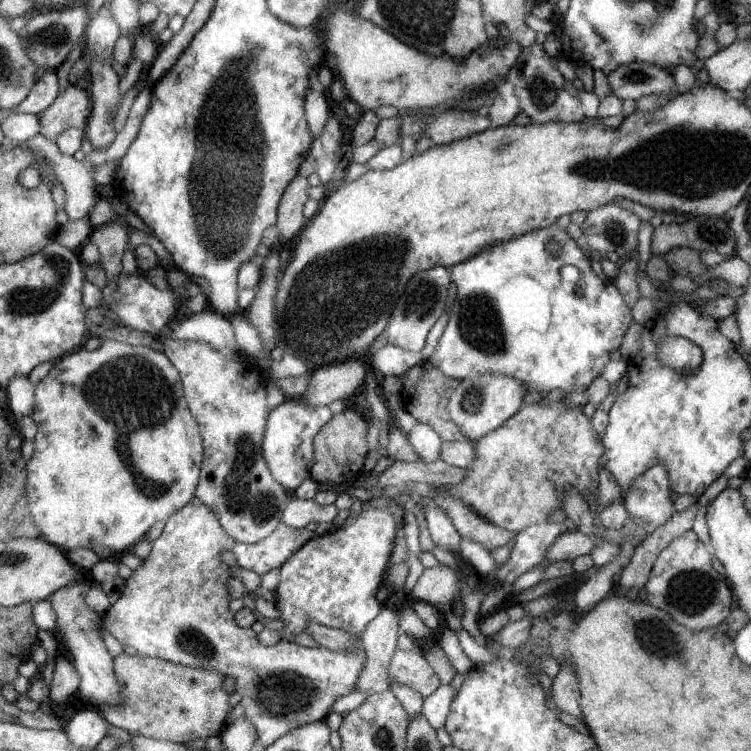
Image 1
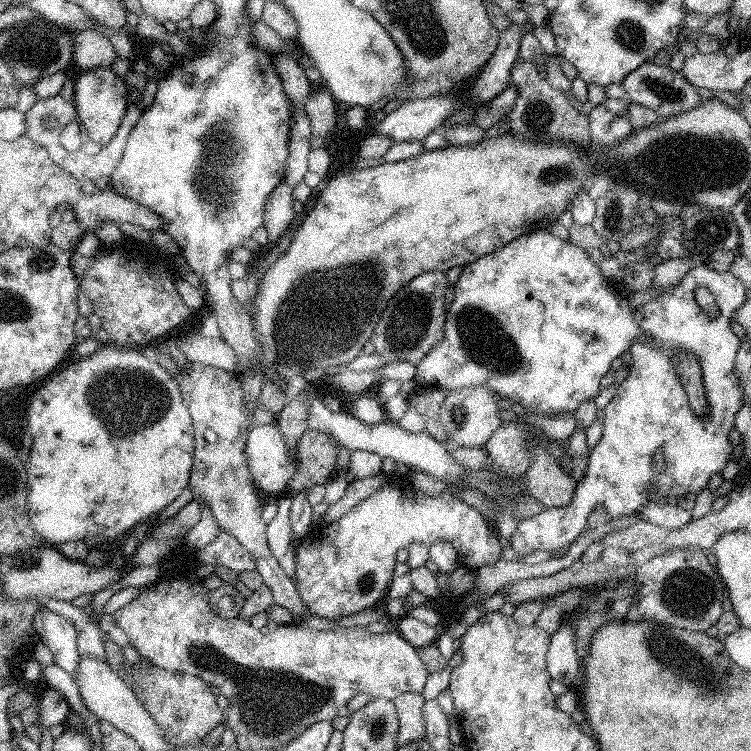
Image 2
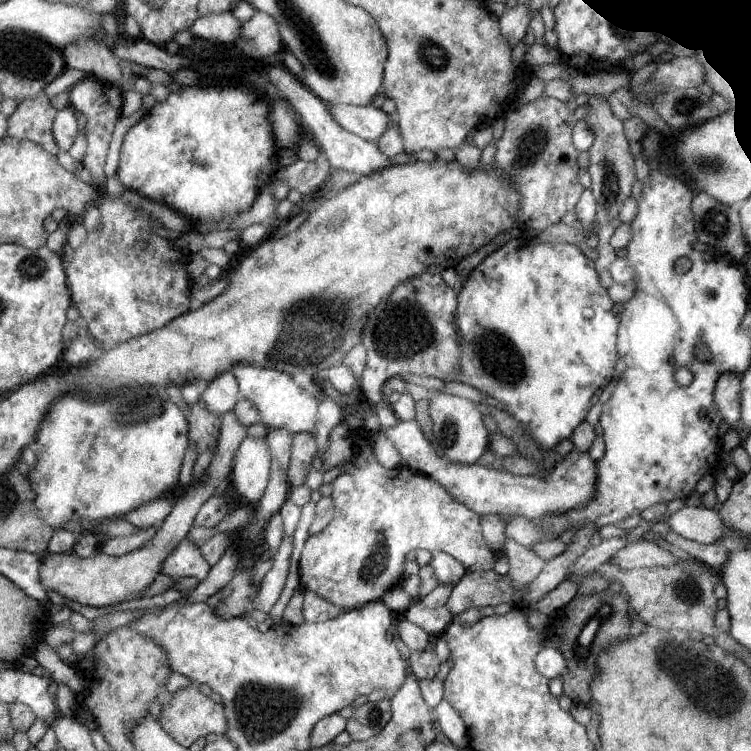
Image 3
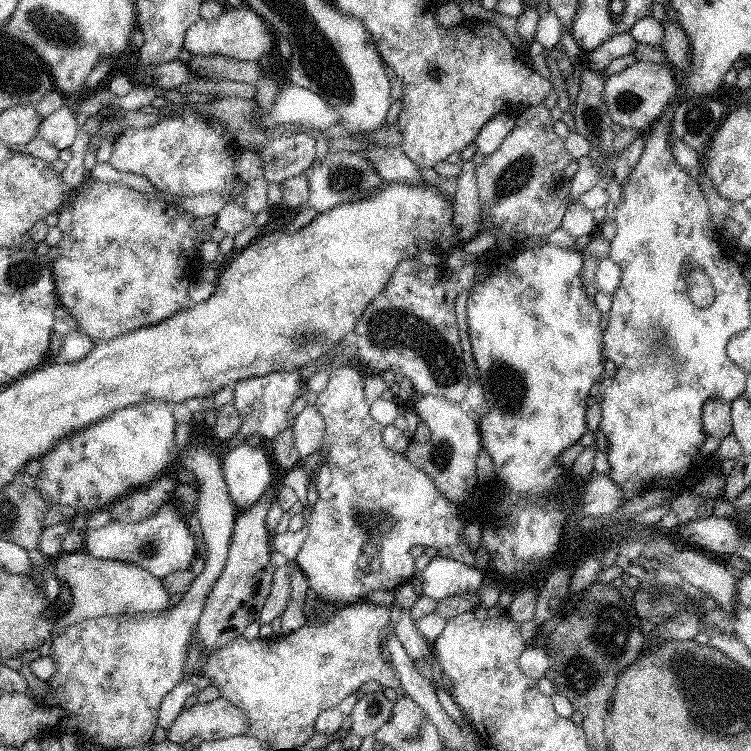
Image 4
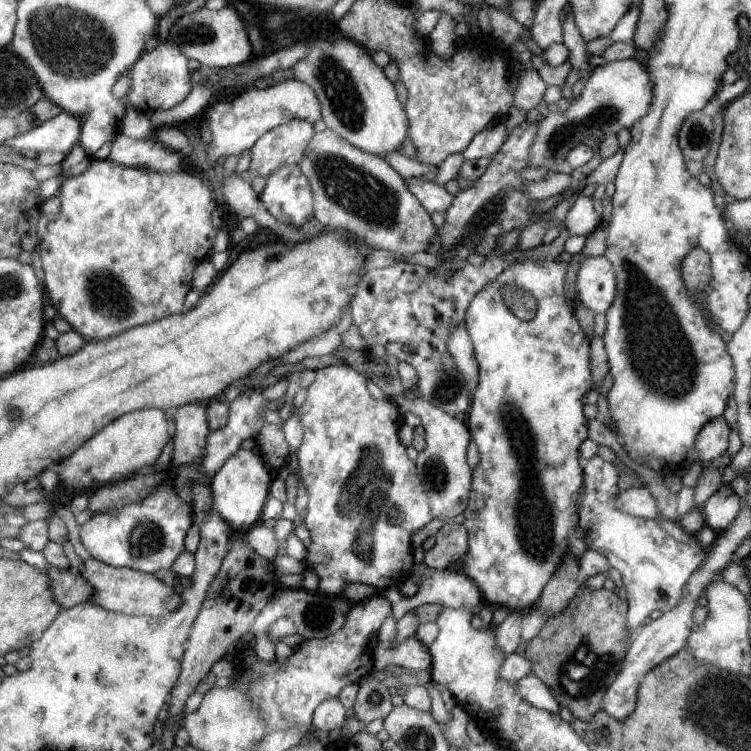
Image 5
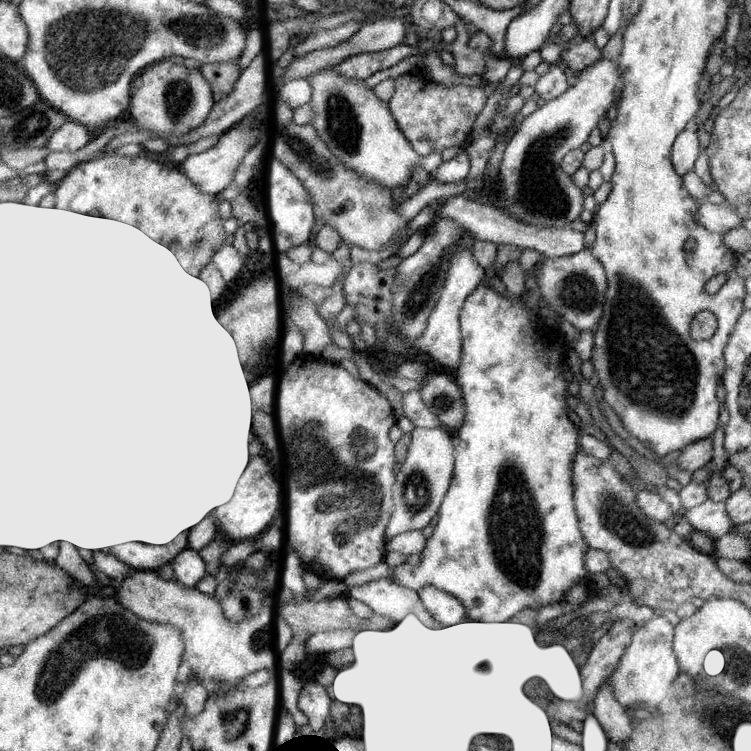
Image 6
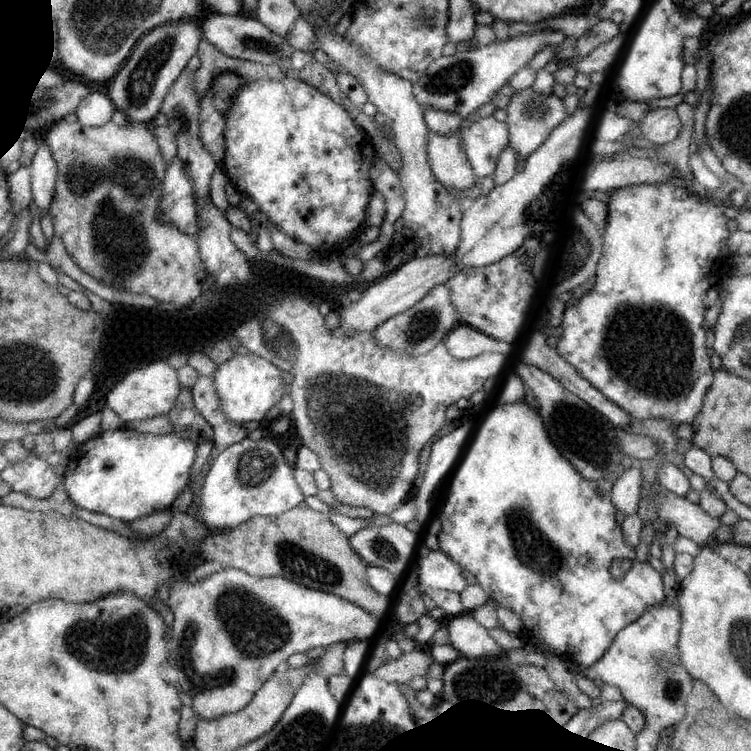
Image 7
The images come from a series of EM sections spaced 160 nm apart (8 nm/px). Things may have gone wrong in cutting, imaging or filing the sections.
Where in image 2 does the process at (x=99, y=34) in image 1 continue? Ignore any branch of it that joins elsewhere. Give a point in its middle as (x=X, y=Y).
(x=101, y=98)

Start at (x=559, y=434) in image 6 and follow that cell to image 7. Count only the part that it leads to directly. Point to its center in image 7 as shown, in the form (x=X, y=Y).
(x=538, y=534)

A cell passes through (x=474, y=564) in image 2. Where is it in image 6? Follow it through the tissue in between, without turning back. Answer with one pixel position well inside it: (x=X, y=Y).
(x=328, y=448)

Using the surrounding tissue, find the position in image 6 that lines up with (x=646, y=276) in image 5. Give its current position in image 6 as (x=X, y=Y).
(x=639, y=276)

